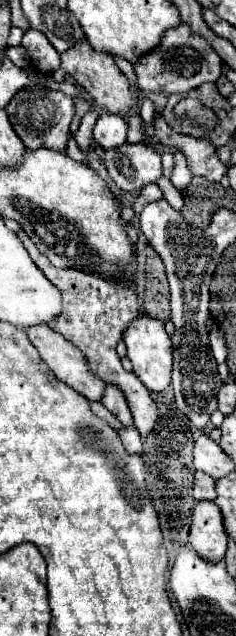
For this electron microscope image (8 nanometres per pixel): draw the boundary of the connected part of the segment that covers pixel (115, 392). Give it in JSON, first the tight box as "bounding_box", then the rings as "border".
{"bounding_box":[102,386,132,424],"border":[[[106,386],[106,394],[102,398],[102,404],[114,412],[114,416],[122,422],[122,424],[132,424],[132,414],[128,410],[128,402],[124,398],[124,392],[118,386]]]}

